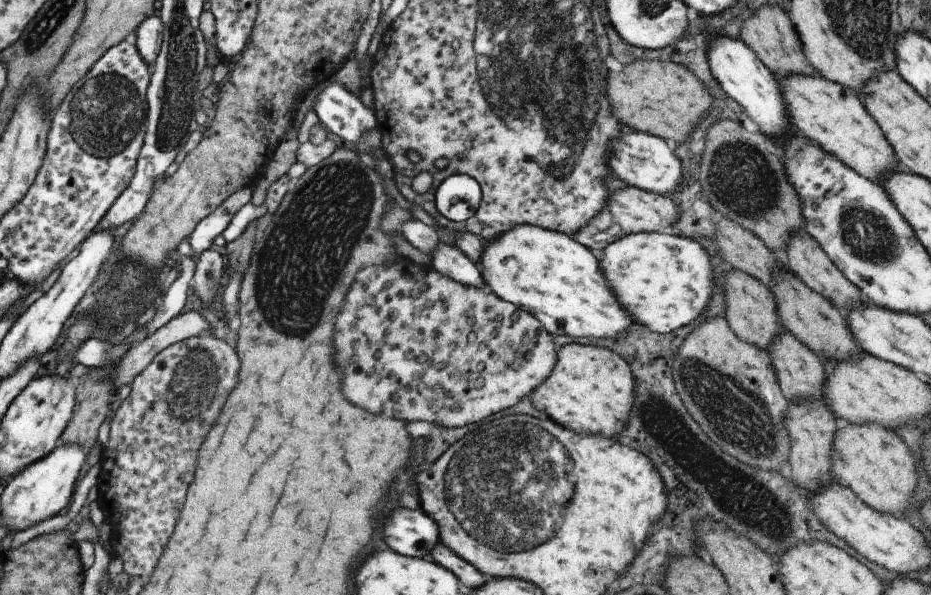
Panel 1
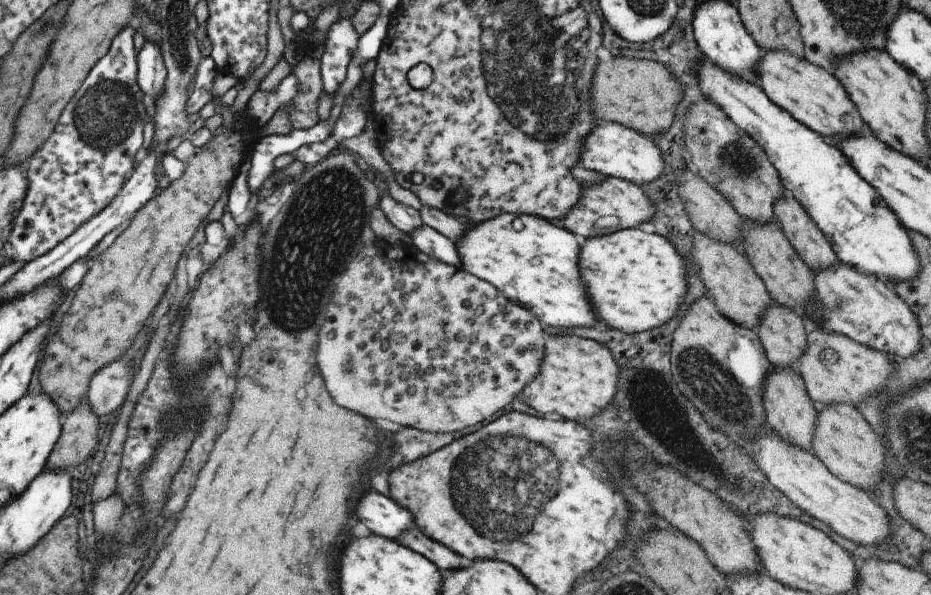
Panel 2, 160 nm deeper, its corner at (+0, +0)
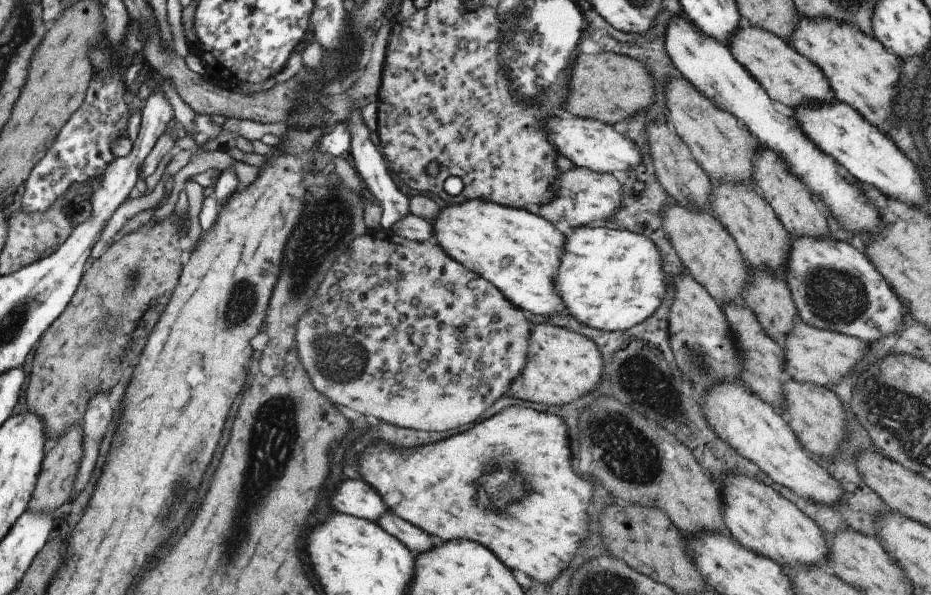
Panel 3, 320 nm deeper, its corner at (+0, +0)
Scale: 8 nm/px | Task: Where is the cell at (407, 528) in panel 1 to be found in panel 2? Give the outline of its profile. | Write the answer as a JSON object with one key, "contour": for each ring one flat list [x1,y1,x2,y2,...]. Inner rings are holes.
{"contour":[[379,492,363,494,355,506,355,516,369,532,391,540,397,532,403,532,411,526,409,512]]}

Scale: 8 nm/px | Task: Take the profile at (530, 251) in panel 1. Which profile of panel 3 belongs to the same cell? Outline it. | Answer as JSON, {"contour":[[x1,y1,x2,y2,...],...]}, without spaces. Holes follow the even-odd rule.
{"contour":[[471,199,439,208,431,226,436,244,449,258,490,282,514,307,539,316,563,312,564,305,560,295,553,290,552,278,564,249,564,236,548,220,529,213,523,207,516,209,491,201]]}

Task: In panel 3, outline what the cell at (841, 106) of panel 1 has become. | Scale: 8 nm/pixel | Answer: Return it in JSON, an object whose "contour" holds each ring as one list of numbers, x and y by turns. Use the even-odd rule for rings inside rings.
{"contour":[[742,23,728,38,726,46,731,56,761,85,771,100,794,109,797,105,816,105,835,99,823,73,776,34]]}

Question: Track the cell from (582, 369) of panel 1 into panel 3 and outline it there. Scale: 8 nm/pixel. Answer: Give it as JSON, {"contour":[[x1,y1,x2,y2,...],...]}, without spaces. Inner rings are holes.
{"contour":[[541,323,531,326,524,365,509,383,508,390,515,398,527,402,551,406,567,404,587,395,599,380,599,374,601,354,591,340,566,328]]}

